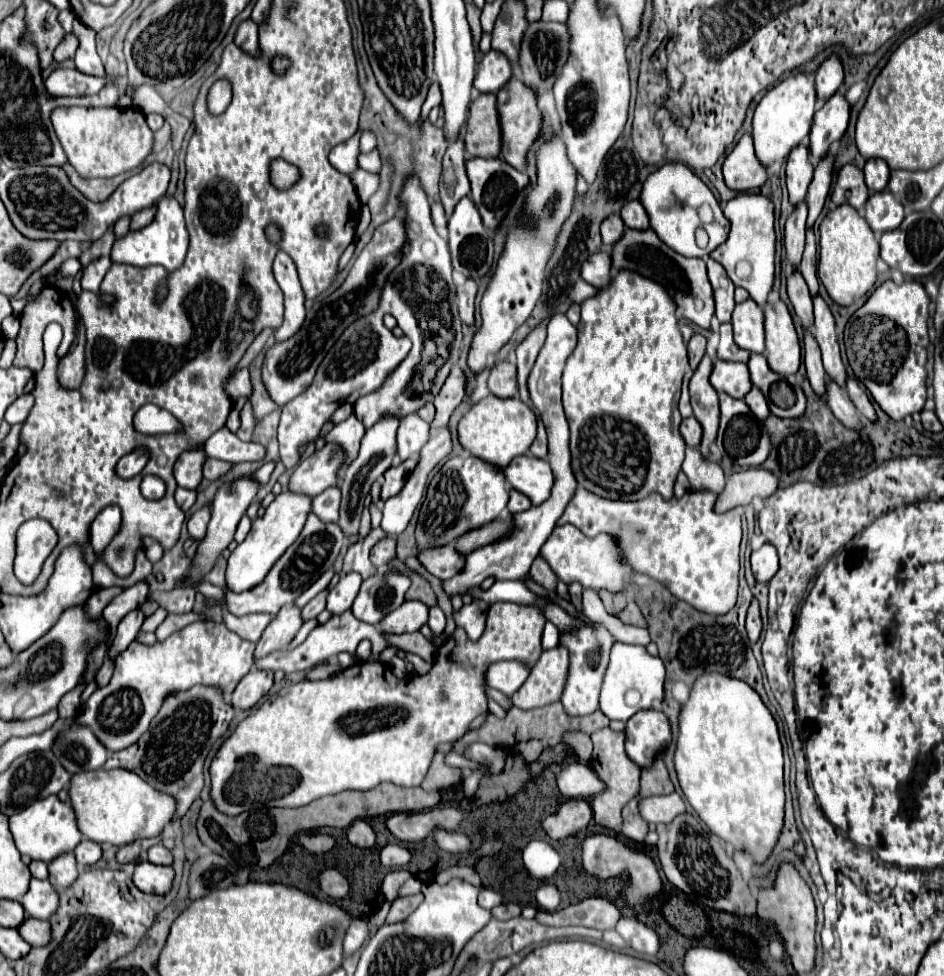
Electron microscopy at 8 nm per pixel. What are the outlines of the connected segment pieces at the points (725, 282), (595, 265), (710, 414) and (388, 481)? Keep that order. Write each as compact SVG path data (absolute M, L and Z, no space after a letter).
M707 258L707 272L709 272L709 280L711 280L711 286L713 286L713 292L715 292L715 318L721 324L729 322L733 306L735 306L735 300L733 300L735 286L729 280L725 268L713 258Z
M601 250L593 256L589 256L589 260L581 268L581 276L583 276L583 280L593 284L595 288L609 286L609 282L613 278L613 274L611 274L611 254Z
M705 354L689 382L693 414L703 426L703 440L699 446L703 456L709 456L709 444L715 440L717 428L719 428L719 400L717 400L715 388L709 382L711 368L713 368L713 360Z
M409 458L409 460L401 462L399 466L391 466L385 472L385 484L383 484L383 490L381 490L381 500L397 496L403 490L403 484L407 480L407 472L411 472L411 468L415 468L415 464L417 464L417 460Z

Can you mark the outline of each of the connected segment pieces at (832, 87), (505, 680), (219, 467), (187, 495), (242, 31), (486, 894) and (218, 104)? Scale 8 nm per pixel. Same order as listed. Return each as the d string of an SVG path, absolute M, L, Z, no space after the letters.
M831 56L827 58L821 66L819 66L819 86L821 86L821 98L823 102L829 100L837 90L839 86L843 84L843 66L839 62L837 56Z
M503 662L503 664L491 664L487 668L487 684L491 688L501 690L503 694L511 696L523 680L529 676L529 668L517 662Z
M207 458L205 462L205 468L203 468L203 474L207 480L219 480L221 476L225 476L229 470L233 468L233 464L229 462L223 462L223 460L215 460L215 458Z
M177 488L177 496L175 496L177 504L181 506L183 512L189 512L189 508L195 504L197 500L197 490L187 490L187 488Z
M245 20L239 26L239 30L235 34L235 44L249 54L257 52L257 26L251 20Z
M483 888L483 894L479 896L479 904L487 910L491 910L493 906L501 904L501 894L495 892L495 890L489 890L489 888Z
M219 80L213 84L211 92L209 92L209 110L213 114L221 114L227 104L231 102L231 86L227 80Z

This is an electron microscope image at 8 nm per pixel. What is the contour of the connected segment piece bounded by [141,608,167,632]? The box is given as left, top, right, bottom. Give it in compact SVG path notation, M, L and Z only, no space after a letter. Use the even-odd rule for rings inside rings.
M159 608L157 612L153 612L151 616L145 618L141 630L143 630L143 632L155 632L155 628L165 620L165 616L167 616L167 610L165 610L165 608Z

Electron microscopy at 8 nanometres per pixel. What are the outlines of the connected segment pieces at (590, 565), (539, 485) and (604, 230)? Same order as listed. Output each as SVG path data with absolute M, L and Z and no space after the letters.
M571 524L555 526L551 536L547 538L547 542L543 544L539 556L543 556L543 560L547 560L551 570L565 584L571 584L577 580L583 588L593 588L593 590L607 588L611 592L621 592L621 590L625 590L623 576L631 574L631 568L621 564L619 548L611 536L599 534L597 538L587 538L581 530L575 530Z
M523 454L511 460L511 464L503 470L505 480L517 492L523 492L535 506L547 500L553 486L553 474L547 460Z
M609 216L603 224L601 224L601 236L603 236L603 244L605 246L613 246L615 240L619 240L619 236L623 236L625 232L625 224L621 220L621 216Z

